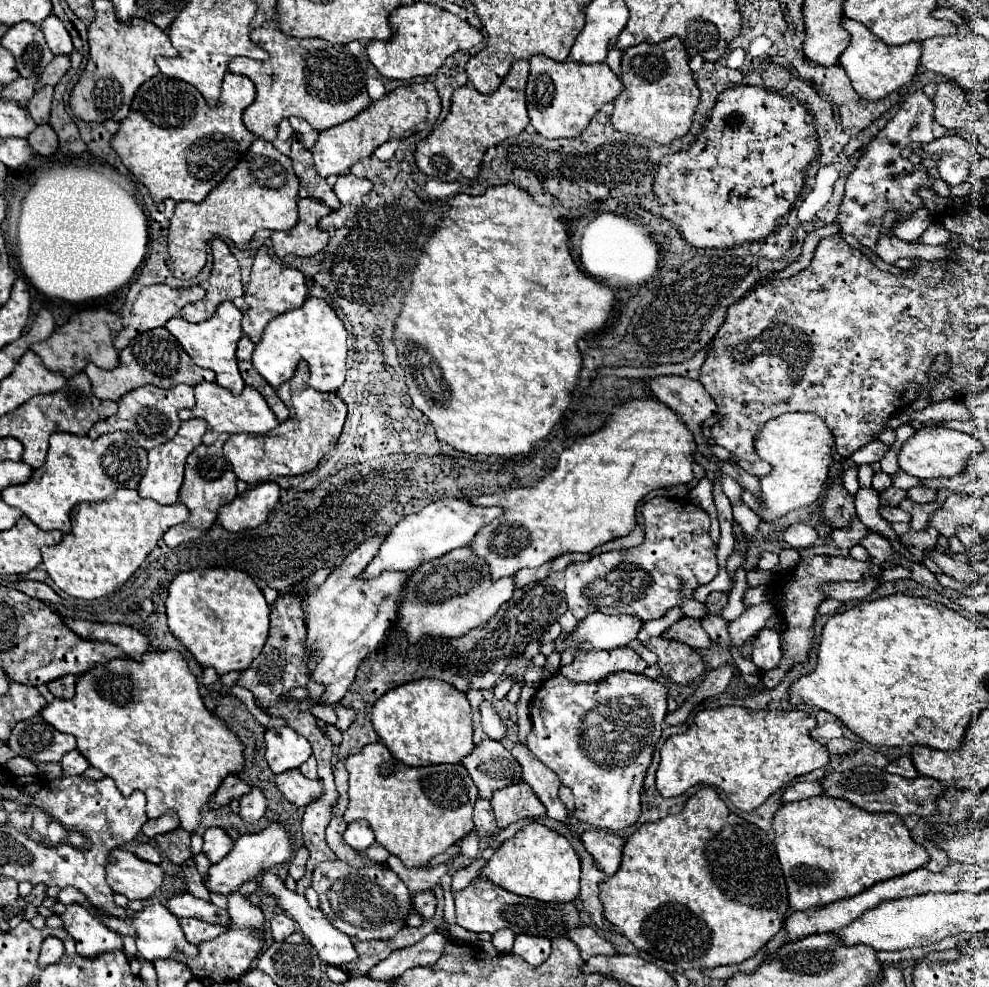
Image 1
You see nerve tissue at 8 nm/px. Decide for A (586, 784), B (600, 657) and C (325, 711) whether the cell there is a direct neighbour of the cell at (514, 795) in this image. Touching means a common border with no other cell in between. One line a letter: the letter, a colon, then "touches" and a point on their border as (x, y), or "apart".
A: apart
B: apart
C: apart

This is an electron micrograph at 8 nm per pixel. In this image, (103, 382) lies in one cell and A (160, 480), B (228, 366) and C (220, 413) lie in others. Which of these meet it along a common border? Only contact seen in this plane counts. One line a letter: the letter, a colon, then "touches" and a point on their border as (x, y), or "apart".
A: apart
B: touches (188, 354)
C: touches (202, 382)

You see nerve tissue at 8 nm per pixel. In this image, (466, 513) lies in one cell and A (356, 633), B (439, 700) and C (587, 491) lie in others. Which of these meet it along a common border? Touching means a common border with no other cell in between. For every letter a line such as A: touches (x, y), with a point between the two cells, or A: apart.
A: touches (382, 572)
B: apart
C: touches (486, 524)

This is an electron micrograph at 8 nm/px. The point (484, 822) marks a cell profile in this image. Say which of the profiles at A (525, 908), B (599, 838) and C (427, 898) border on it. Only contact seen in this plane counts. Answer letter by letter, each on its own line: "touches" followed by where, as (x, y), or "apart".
A: apart
B: apart
C: apart

